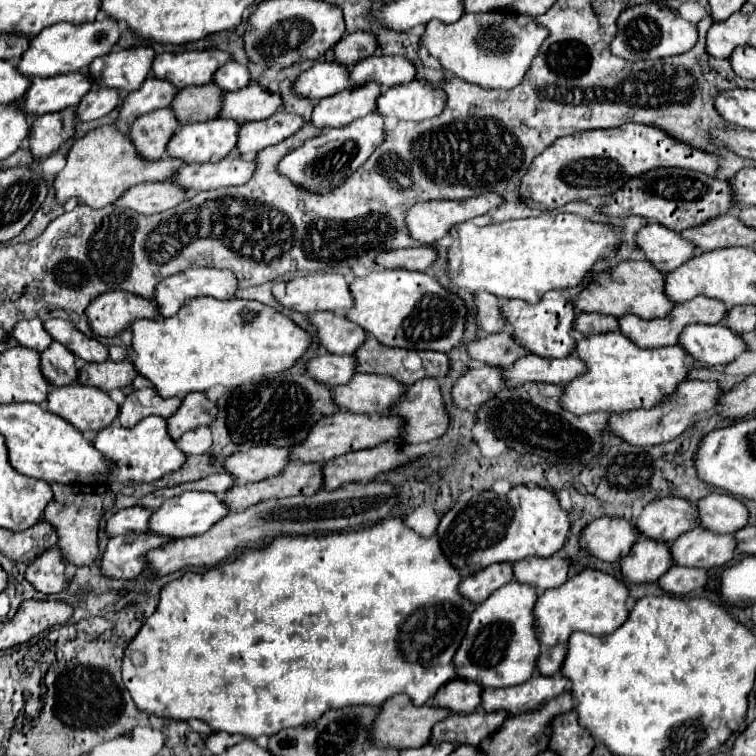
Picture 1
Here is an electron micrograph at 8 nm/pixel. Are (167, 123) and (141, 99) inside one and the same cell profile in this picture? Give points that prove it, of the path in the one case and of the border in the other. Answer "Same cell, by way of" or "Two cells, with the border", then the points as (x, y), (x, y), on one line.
Two cells, with the border (129, 134), (130, 127), (136, 117), (151, 112), (151, 110), (171, 107)

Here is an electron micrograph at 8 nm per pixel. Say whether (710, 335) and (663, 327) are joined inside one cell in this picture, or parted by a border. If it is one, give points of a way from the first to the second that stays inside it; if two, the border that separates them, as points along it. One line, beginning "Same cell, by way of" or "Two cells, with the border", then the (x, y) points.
Two cells, with the border (676, 345), (679, 336), (683, 331), (683, 328), (686, 328), (689, 324), (701, 323), (713, 325), (723, 323)

